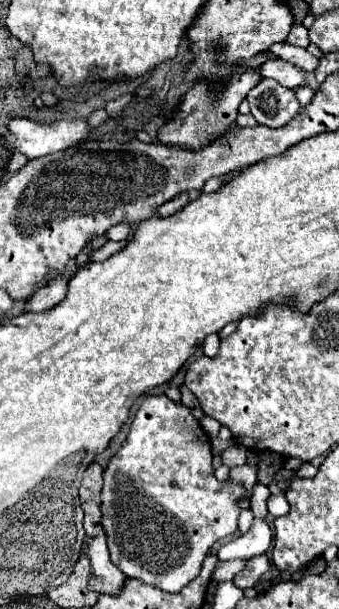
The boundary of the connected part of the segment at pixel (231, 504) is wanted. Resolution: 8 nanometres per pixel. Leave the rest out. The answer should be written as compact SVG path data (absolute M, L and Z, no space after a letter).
M147 395L131 423L127 439L105 469L105 483L101 489L101 525L105 533L109 529L107 545L111 561L127 577L141 579L169 593L177 593L199 575L201 563L211 547L219 539L237 531L237 519L241 513L239 501L247 499L247 491L241 483L217 481L213 473L211 443L207 441L193 411L167 395Z

